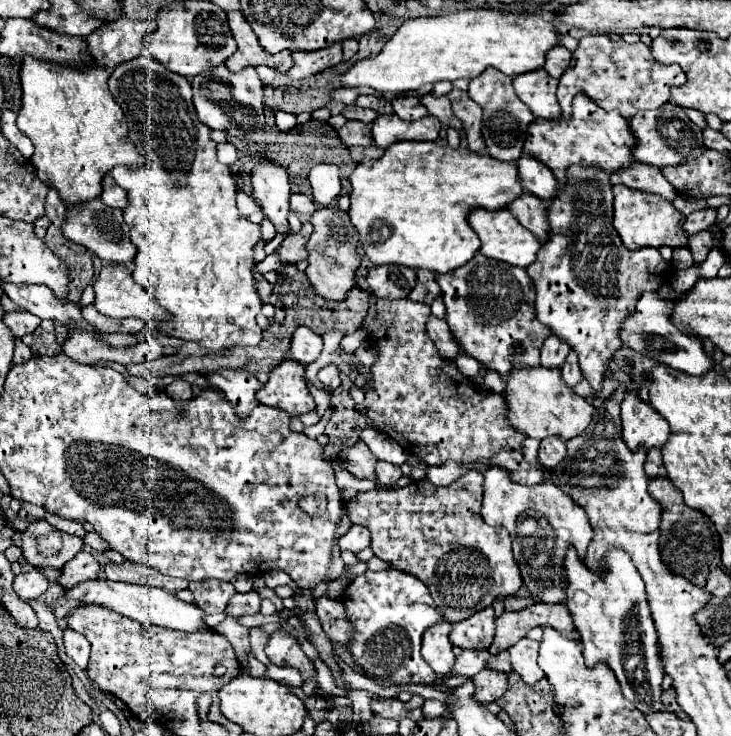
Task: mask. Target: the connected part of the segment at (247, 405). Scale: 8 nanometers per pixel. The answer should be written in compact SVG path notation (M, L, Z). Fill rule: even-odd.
M226 369L220 373L208 375L206 381L212 385L218 385L226 393L226 399L230 399L238 415L250 415L250 411L258 405L256 391L262 387L262 383L248 371Z

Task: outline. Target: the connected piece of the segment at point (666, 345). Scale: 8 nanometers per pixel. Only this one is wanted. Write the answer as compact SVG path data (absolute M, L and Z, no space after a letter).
M644 293L636 301L636 313L624 321L624 327L622 327L624 345L638 353L650 355L652 359L660 359L664 365L668 365L676 371L682 371L682 373L704 375L706 371L712 371L714 359L710 355L706 355L700 339L694 339L694 335L690 335L690 331L682 331L680 327L672 325L672 321L670 321L672 311L674 311L672 301L662 299L658 293Z

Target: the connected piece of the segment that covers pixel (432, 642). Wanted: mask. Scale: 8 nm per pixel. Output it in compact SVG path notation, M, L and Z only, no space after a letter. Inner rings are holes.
M442 621L436 623L434 627L428 627L426 635L422 635L422 657L440 677L448 675L454 665L452 643L448 641L450 627L452 627L450 623Z

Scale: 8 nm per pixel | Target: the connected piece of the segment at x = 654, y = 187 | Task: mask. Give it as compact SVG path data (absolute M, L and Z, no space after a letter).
M634 161L630 167L618 171L618 175L626 187L654 193L654 195L662 195L662 199L666 199L666 201L674 201L678 195L674 191L674 187L670 187L670 183L662 177L658 167L650 167L650 165Z

